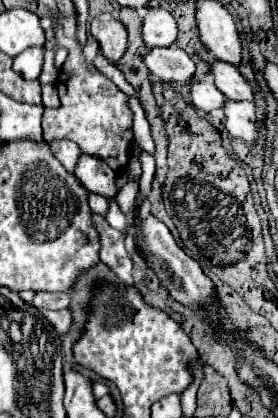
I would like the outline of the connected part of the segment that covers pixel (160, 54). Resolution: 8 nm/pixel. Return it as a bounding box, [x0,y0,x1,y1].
[145,46,195,84]

